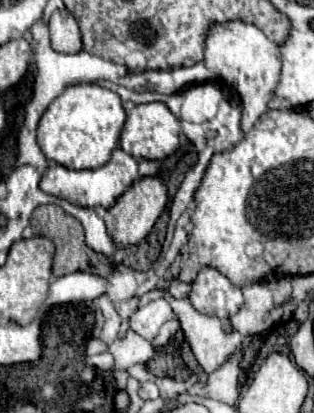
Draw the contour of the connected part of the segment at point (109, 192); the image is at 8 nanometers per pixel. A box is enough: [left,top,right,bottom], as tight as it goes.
[40,147,138,207]

